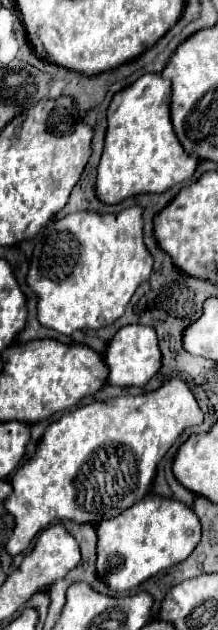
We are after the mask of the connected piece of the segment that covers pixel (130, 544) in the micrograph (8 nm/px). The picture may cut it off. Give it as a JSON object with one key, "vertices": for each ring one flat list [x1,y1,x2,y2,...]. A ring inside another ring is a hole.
{"vertices":[[147,495,121,515,97,527,97,575,115,591,127,591,155,573,185,561,201,541,201,523,181,501]]}

